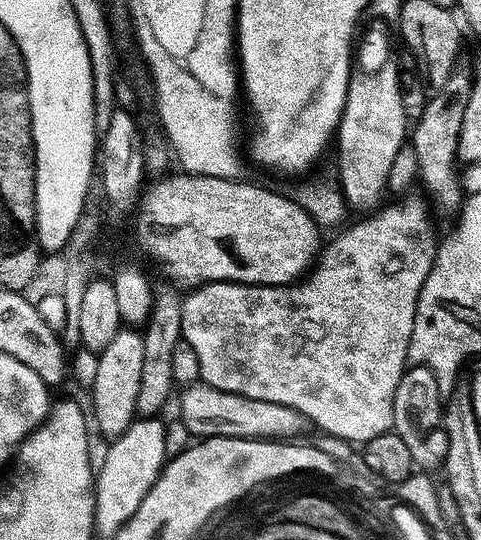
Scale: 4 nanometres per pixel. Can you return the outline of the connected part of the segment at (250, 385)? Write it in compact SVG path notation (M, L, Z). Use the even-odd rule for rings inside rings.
M403 197L399 201L402 202L399 206L390 206L387 210L379 209L373 216L363 217L366 218L363 222L358 222L355 226L347 225L341 231L343 234L331 246L329 243L321 251L308 277L295 285L241 286L235 282L209 282L207 286L197 287L191 293L194 295L191 298L187 297L182 307L182 337L196 350L197 359L200 360L201 381L225 394L244 396L248 400L264 400L268 404L280 404L292 408L305 416L313 425L315 422L322 434L342 438L351 444L365 444L376 440L376 436L391 433L394 429L394 397L410 362L410 345L412 332L416 328L416 308L420 304L420 292L438 258L440 245L439 235L434 235L434 222L430 219L431 211L427 203L425 201L422 203L420 199L414 197Z

